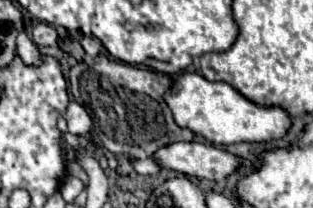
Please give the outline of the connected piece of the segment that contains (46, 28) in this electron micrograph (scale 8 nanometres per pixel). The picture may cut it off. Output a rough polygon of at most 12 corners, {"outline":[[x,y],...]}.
{"outline":[[48,23],[32,29],[38,47],[56,45],[56,29]]}

